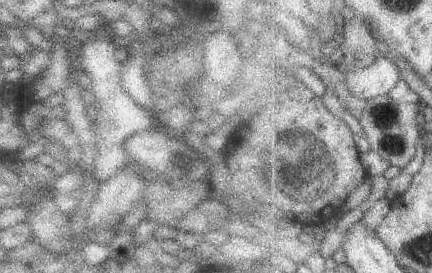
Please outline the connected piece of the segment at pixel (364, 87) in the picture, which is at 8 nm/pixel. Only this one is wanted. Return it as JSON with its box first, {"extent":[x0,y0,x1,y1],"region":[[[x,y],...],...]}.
{"extent":[345,55,401,101],"region":[[[380,55],[373,66],[347,71],[345,87],[353,96],[364,101],[390,94],[399,85],[401,72],[399,62],[389,56]]]}

